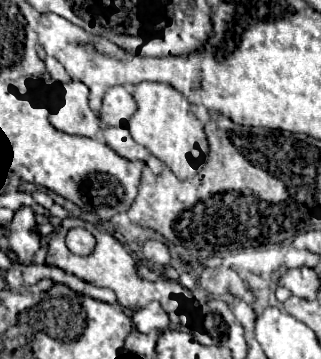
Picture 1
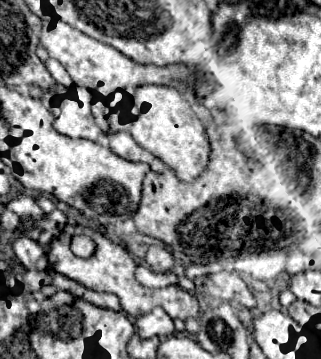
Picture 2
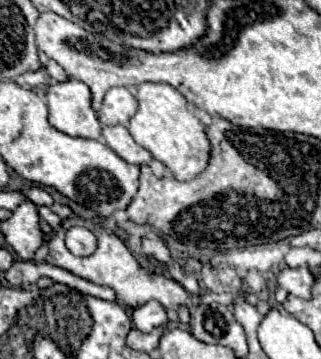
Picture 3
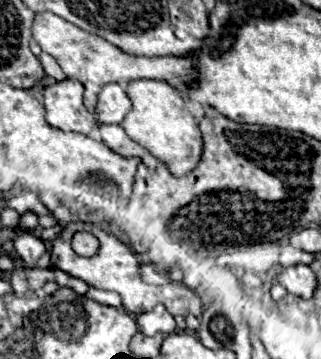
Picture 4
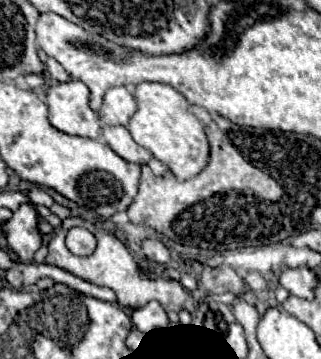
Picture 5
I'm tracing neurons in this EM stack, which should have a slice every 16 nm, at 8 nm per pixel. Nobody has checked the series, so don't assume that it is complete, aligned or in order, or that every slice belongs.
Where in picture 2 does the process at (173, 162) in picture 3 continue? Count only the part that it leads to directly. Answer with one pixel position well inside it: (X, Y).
(167, 126)

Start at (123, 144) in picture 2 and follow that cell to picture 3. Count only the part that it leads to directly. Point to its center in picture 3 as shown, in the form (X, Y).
(118, 138)

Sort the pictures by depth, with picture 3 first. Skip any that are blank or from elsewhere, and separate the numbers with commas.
3, 5, 1, 4, 2

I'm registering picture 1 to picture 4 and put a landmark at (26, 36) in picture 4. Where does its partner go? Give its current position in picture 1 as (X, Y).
(31, 38)

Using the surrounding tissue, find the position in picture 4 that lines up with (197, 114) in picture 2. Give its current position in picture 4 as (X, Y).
(189, 108)

